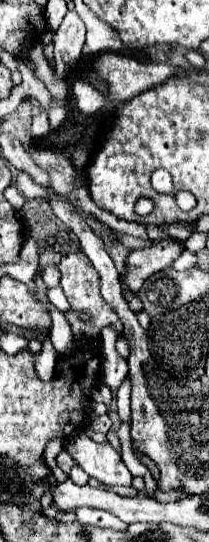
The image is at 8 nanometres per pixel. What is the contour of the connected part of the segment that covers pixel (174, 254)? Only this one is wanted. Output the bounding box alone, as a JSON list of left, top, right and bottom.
[123,238,185,294]

